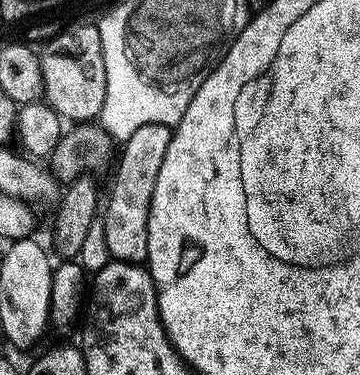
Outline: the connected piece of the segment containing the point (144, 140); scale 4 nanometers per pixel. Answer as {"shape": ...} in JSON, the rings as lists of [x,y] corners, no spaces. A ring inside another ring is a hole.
{"shape":[[[148,124],[139,126],[131,138],[123,141],[125,148],[121,152],[121,161],[117,164],[117,172],[112,173],[113,189],[109,192],[109,201],[103,204],[103,220],[105,216],[105,248],[114,261],[123,264],[144,265],[148,261],[147,254],[147,222],[151,198],[155,194],[155,178],[159,178],[159,166],[163,166],[163,157],[167,155],[167,146],[173,137],[173,128],[168,124]]]}

